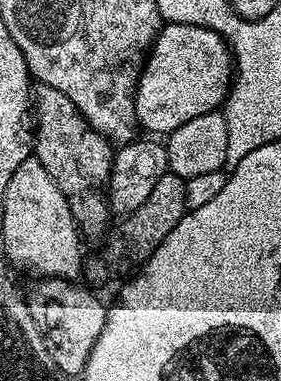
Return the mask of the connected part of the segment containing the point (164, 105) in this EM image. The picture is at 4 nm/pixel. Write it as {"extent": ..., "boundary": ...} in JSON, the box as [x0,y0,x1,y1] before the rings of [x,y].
{"extent":[134,24,232,134],"boundary":[[[166,24],[158,29],[158,37],[150,45],[142,66],[142,75],[138,77],[138,86],[134,89],[134,116],[138,119],[138,127],[142,130],[147,128],[150,134],[169,134],[200,114],[217,112],[225,105],[231,83],[232,57],[223,37],[200,26]]]}

